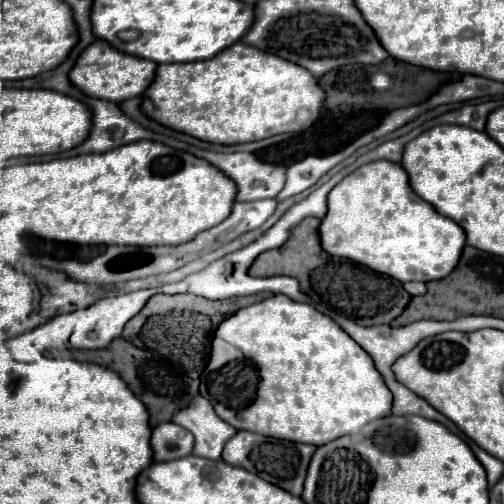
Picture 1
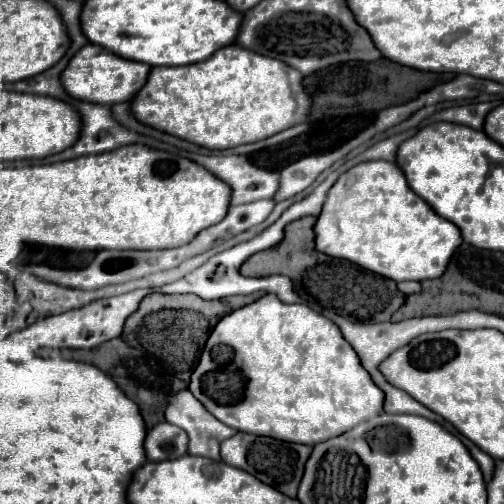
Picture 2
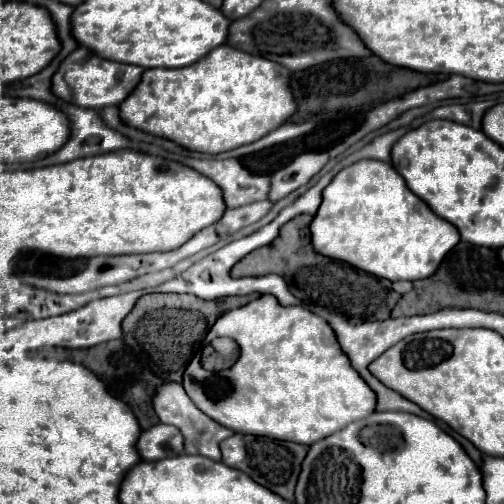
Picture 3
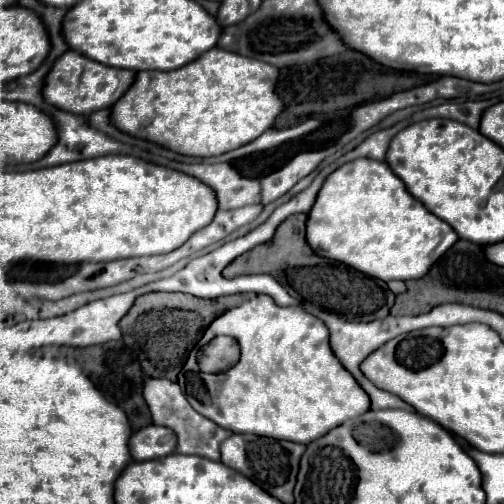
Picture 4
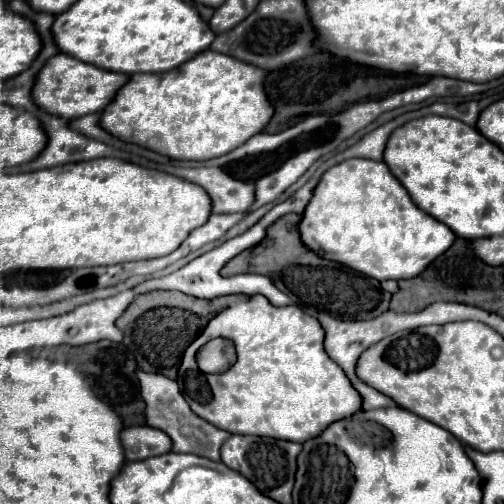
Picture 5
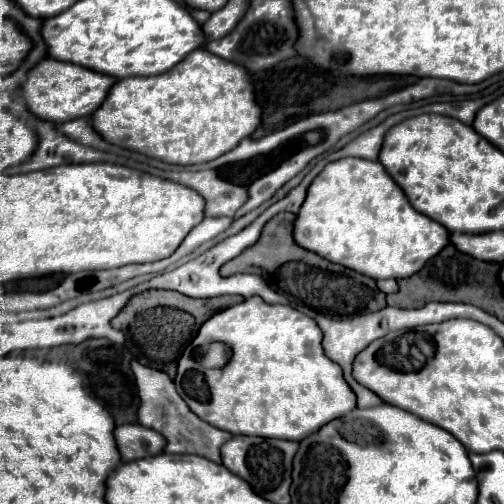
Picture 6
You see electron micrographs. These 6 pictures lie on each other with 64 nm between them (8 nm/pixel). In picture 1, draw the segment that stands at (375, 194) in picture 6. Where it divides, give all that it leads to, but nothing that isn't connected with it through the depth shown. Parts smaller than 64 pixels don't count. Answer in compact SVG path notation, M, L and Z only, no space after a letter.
M392 162L364 164L332 188L320 236L328 254L354 260L400 282L446 278L458 266L466 244L464 230L416 196L406 170Z

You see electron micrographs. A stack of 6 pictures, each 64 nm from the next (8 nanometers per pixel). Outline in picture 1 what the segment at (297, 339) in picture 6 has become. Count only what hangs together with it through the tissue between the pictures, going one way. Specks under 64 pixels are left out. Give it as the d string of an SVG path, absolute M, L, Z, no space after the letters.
M284 294L270 296L248 308L240 308L216 330L212 354L200 376L200 390L212 402L216 414L236 430L304 442L326 444L360 430L364 424L392 414L392 392L376 370L372 356L356 344L330 316L310 304L296 302Z

